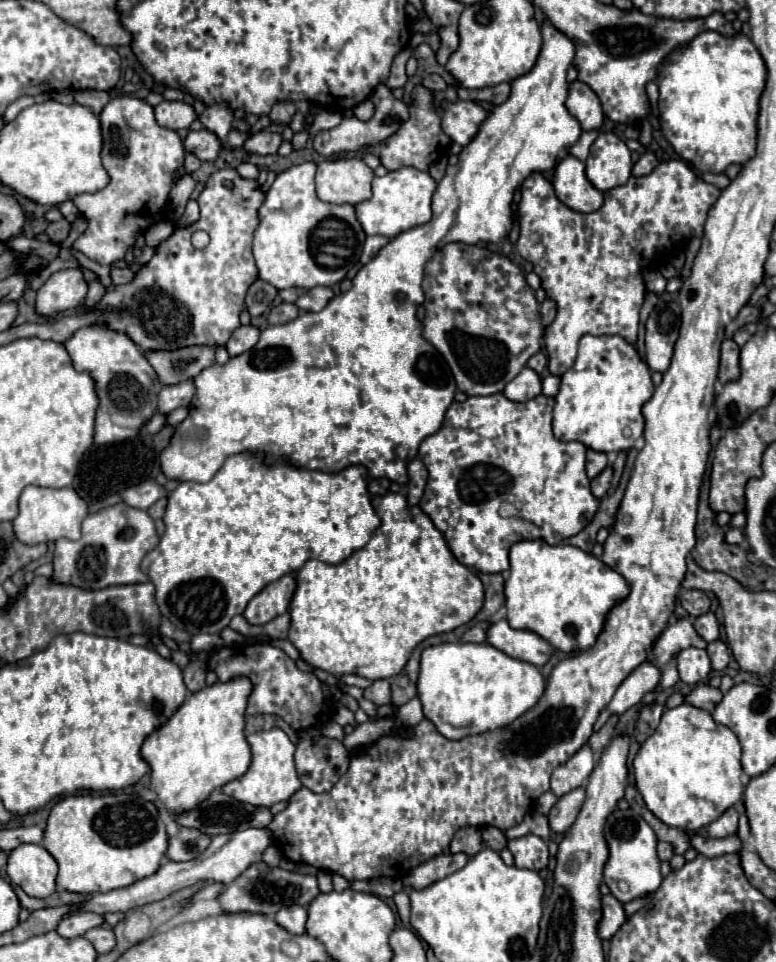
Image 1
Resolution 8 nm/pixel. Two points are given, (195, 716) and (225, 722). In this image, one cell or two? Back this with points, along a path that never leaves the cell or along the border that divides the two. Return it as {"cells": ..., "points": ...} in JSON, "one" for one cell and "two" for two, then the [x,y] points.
{"cells":"one","points":[[198,728]]}

